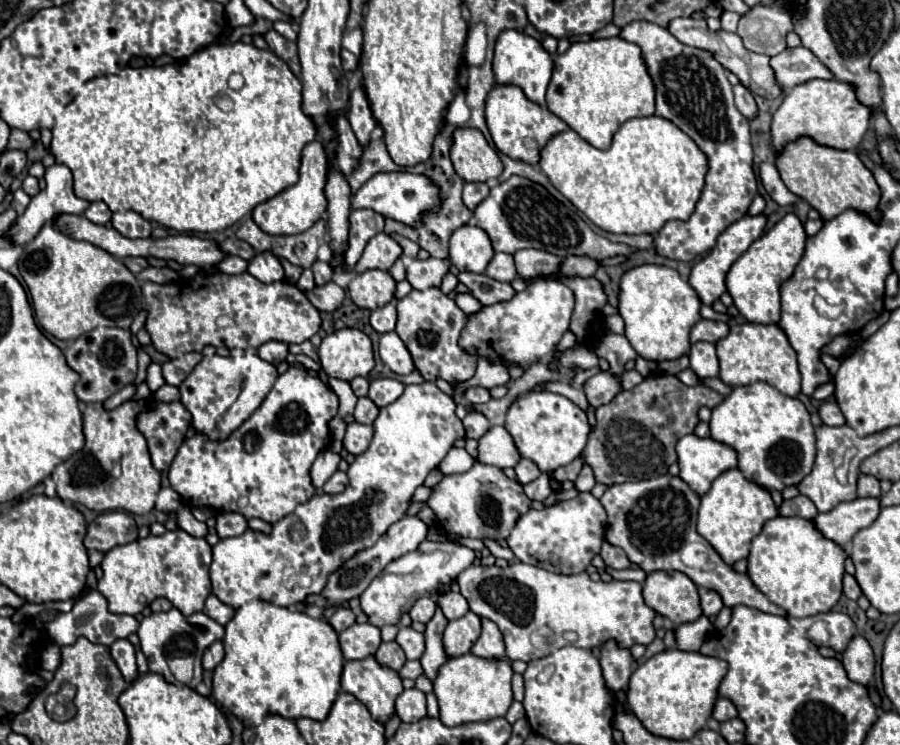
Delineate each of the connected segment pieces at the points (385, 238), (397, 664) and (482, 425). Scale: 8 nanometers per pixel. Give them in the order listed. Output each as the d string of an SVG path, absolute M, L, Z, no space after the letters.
M377 233L365 247L361 259L355 265L357 273L363 273L367 269L391 269L391 265L401 257L403 251L399 243L395 243L387 233Z
M391 641L391 643L381 643L379 645L379 649L375 653L375 659L383 667L389 667L393 671L401 671L401 667L405 663L405 653L403 653L403 649L399 649L399 645L395 641Z
M469 411L463 419L463 425L469 439L481 439L491 429L491 421L479 411Z

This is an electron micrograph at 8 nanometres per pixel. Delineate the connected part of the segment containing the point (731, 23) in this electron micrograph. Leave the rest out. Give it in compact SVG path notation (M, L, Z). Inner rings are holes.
M723 11L721 15L721 27L729 33L733 33L737 29L737 21L739 21L739 13L733 13L733 11Z

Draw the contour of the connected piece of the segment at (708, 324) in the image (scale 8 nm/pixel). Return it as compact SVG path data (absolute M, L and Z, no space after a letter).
M701 319L701 321L691 329L691 343L695 343L695 341L717 343L719 339L727 337L727 333L729 333L729 325L727 325L725 321Z

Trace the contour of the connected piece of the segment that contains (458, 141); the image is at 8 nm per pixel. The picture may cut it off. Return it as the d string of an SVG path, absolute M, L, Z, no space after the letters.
M459 127L453 131L451 163L463 181L475 181L475 183L487 181L489 177L499 177L499 173L503 171L503 163L497 151L487 143L487 139L479 129L471 129L471 127Z

